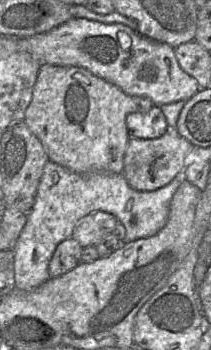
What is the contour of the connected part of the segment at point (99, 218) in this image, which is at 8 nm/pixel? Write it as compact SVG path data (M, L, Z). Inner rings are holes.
M97 211L80 219L74 227L72 238L83 248L97 245L104 237L113 233L118 220L110 213Z

